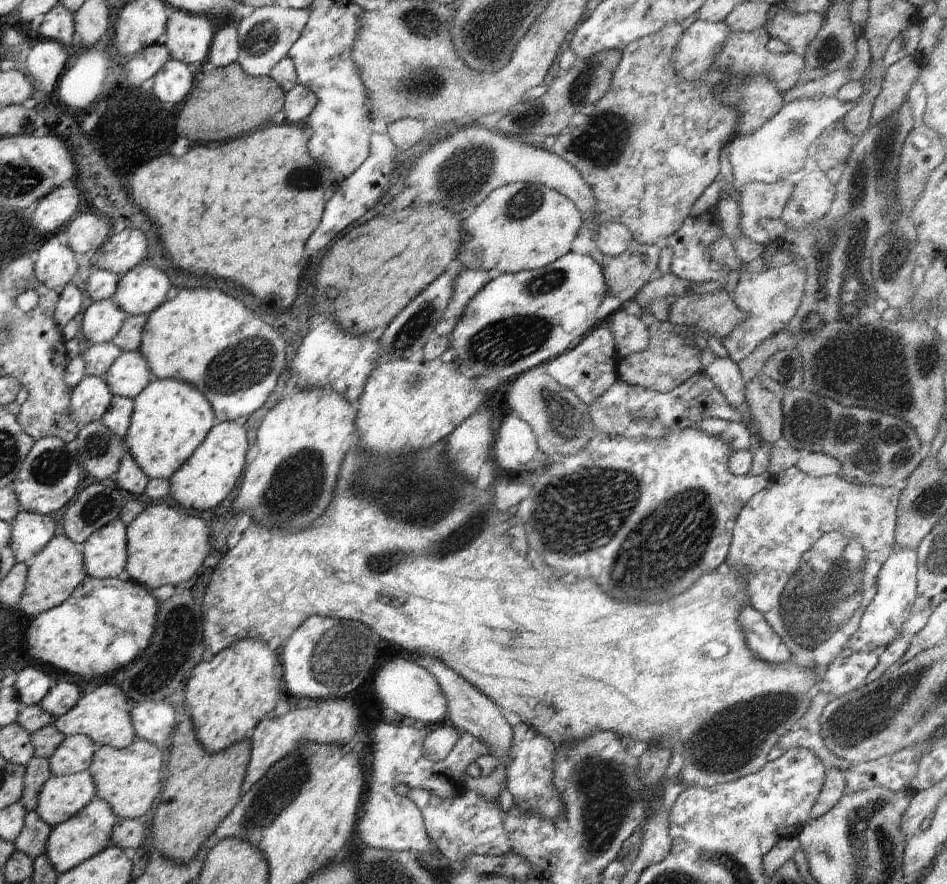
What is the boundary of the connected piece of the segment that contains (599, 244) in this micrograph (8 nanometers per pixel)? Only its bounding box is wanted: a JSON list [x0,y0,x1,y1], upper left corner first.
[592,221,633,258]

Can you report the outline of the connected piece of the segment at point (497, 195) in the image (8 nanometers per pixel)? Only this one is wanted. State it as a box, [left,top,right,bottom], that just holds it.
[456,183,582,274]

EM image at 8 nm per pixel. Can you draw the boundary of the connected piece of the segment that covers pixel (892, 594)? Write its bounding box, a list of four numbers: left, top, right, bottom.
[846,548,917,653]

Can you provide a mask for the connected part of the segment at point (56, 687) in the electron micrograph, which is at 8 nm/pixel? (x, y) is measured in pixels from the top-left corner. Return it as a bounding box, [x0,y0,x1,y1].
[38,682,83,718]

